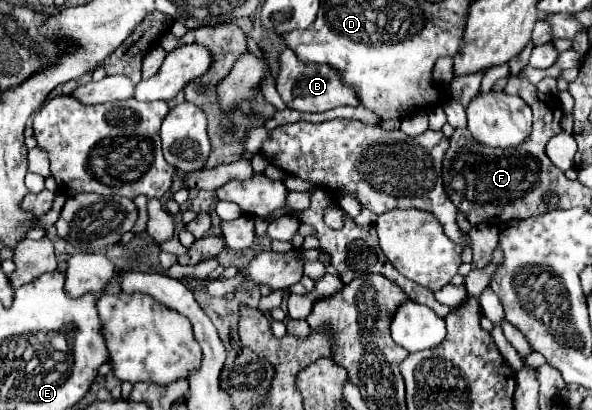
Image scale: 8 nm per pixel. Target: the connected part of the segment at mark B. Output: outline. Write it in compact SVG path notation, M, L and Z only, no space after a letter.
M284 49L280 53L280 73L276 79L276 87L278 93L282 95L282 101L286 103L286 107L290 109L298 109L298 111L310 111L310 113L322 113L340 105L360 105L360 99L356 97L356 91L346 87L340 73L330 67L330 65L314 65L314 63L304 63L296 57L296 53L292 49Z

